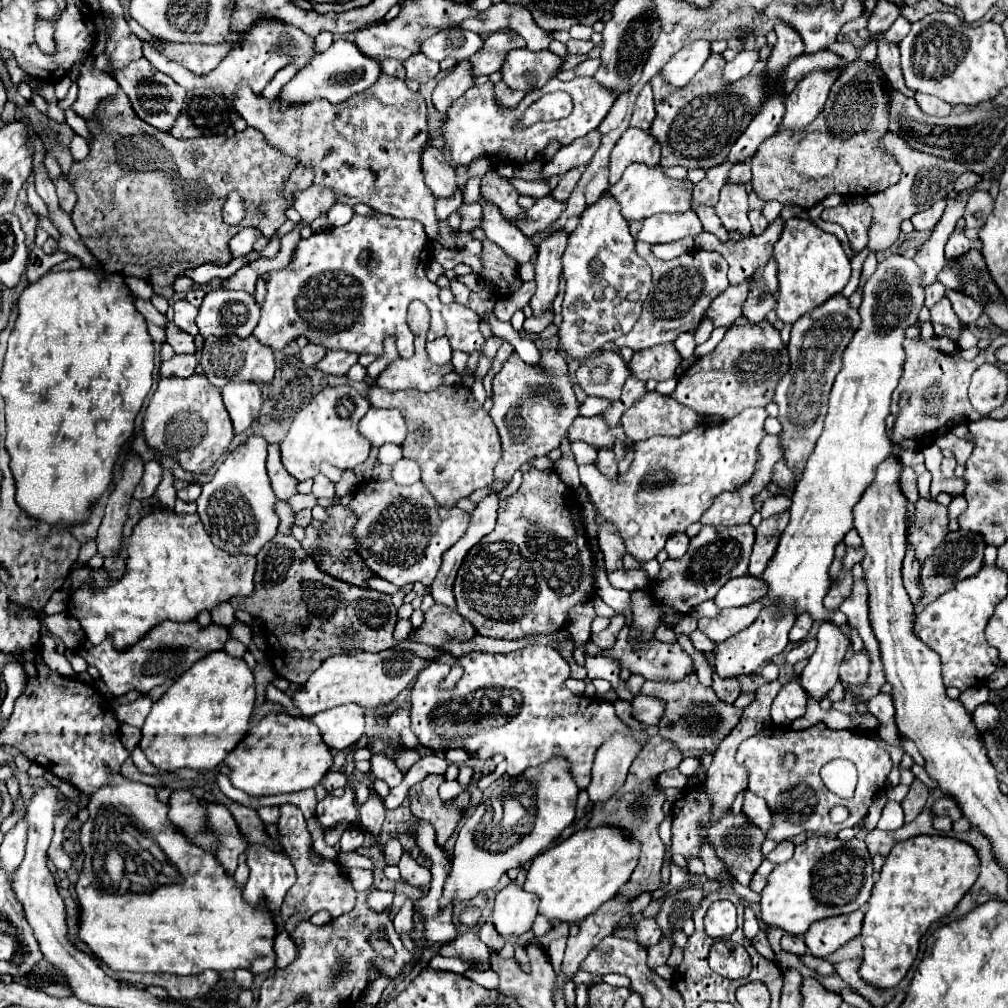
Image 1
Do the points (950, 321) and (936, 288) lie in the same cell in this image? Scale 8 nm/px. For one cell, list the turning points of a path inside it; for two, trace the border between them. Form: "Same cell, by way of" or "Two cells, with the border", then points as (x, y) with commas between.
Two cells, with the border (929, 309), (946, 295)

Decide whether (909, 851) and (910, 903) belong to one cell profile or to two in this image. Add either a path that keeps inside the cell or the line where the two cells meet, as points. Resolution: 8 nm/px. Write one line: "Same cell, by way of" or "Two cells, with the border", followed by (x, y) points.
Same cell, by way of (899, 879)

